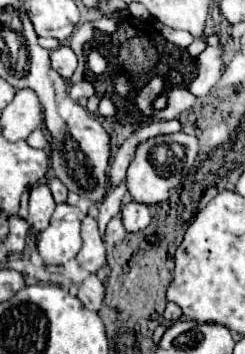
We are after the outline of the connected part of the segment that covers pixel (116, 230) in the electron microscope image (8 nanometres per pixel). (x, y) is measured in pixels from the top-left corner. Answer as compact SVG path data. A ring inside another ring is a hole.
M120 215L112 217L108 227L106 227L106 231L104 231L104 243L106 245L116 245L116 243L120 243L124 239L124 235L126 235L126 229L122 225Z

